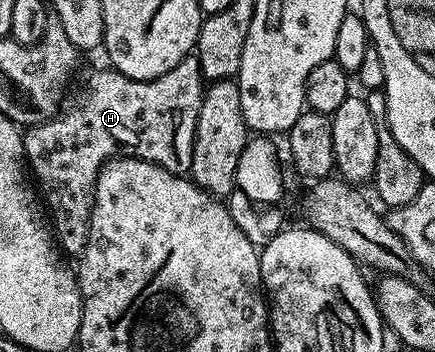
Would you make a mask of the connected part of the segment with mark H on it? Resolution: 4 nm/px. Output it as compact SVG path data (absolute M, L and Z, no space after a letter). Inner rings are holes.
M195 55L182 59L175 67L171 67L171 71L167 71L167 75L159 75L150 81L131 79L112 67L105 67L102 73L97 73L90 79L89 94L82 105L75 106L70 113L62 112L48 121L42 121L24 134L25 160L43 194L53 232L66 254L80 255L85 252L85 244L89 241L89 210L93 208L93 186L107 159L118 155L138 157L162 165L167 171L178 175L189 173L201 95L205 92L205 86L199 59Z

